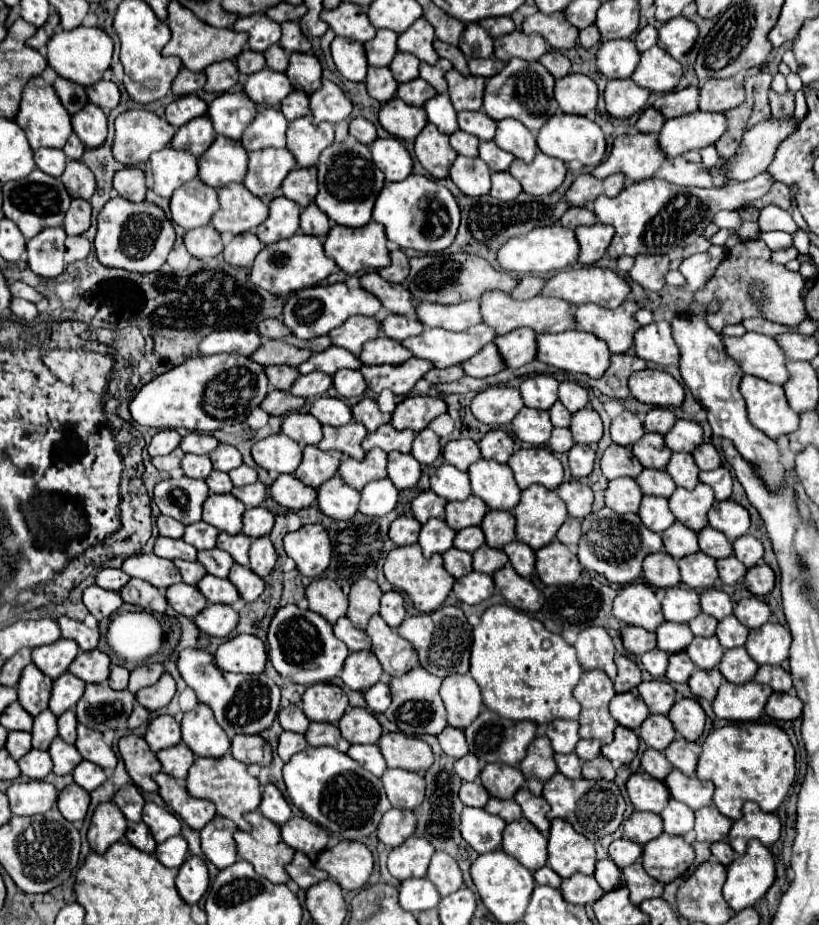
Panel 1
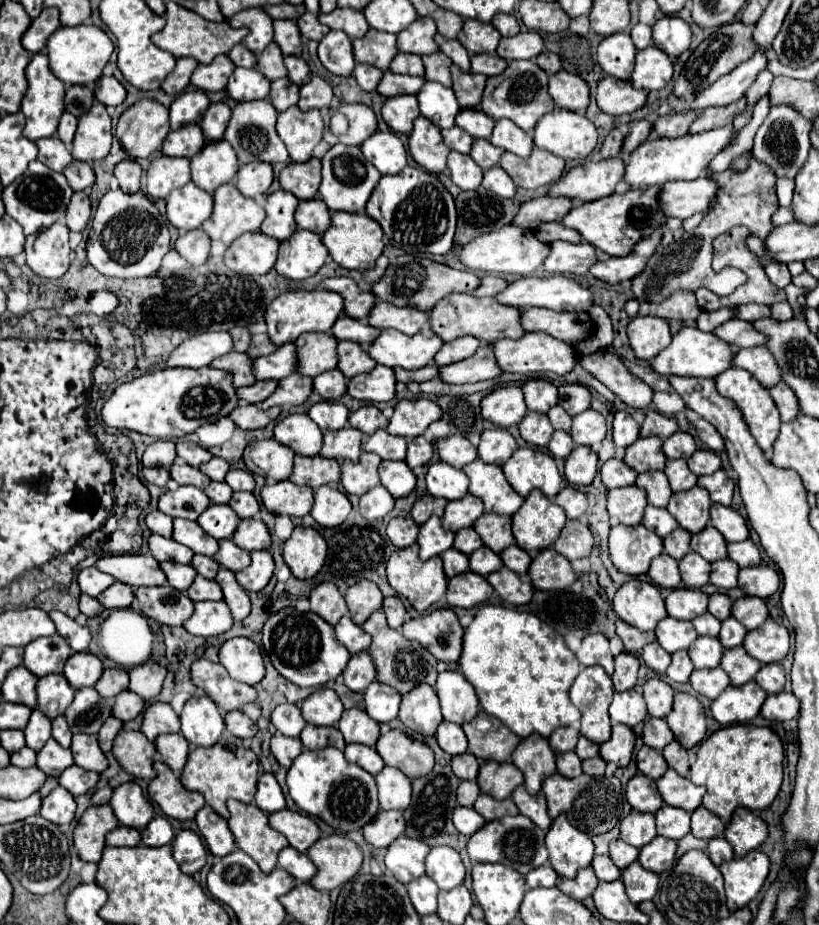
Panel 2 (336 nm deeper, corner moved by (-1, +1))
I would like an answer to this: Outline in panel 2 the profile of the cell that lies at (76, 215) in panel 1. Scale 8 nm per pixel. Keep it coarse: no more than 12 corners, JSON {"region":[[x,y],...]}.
{"region":[[75,192],[65,214],[71,232],[83,232],[91,216],[85,192]]}

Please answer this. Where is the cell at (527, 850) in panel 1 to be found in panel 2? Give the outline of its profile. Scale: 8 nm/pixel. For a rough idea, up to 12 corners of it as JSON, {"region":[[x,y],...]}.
{"region":[[527,816],[487,822],[467,842],[473,862],[527,874],[547,862]]}

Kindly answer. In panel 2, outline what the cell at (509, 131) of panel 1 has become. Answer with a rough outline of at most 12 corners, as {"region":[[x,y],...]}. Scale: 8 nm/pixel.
{"region":[[499,120],[491,144],[527,158],[533,136],[511,120]]}

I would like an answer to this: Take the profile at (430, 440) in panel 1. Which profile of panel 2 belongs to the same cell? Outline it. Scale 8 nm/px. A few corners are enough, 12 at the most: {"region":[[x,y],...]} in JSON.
{"region":[[423,436],[411,438],[405,462],[415,468],[427,464],[433,446]]}

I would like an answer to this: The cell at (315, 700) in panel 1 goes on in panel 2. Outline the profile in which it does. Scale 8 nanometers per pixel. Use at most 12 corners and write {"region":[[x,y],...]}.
{"region":[[319,688],[303,700],[303,718],[335,726],[343,704],[335,690]]}

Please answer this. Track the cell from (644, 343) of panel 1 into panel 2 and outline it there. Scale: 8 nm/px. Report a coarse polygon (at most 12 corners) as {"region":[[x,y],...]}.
{"region":[[637,316],[627,328],[637,358],[651,362],[673,340],[671,322]]}

